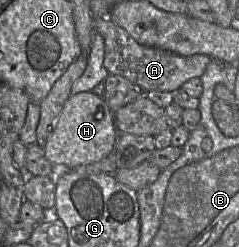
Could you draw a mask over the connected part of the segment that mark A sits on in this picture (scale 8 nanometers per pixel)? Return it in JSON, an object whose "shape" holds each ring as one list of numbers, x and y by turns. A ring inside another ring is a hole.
{"shape":[[108,17,94,18,93,25,95,29,94,33,99,33,104,39,105,48,103,65,109,74,127,78,140,86,144,90,144,93,148,91,172,92,180,89,186,81,193,78,200,78,205,72,207,65,212,61,207,55,196,54,184,57,156,47,141,45,132,38,126,30,115,24]]}

